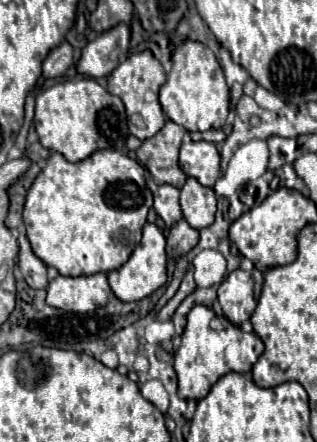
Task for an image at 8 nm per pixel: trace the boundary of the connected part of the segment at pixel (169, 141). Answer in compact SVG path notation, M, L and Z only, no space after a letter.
M166 119L166 125L138 147L137 159L144 163L156 185L168 183L178 189L184 185L186 175L178 167L178 149L182 145L184 133L186 131L180 125Z

